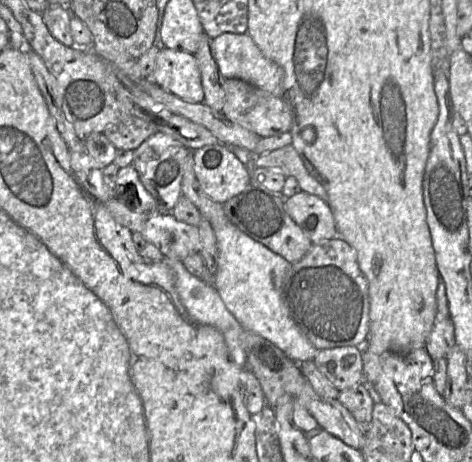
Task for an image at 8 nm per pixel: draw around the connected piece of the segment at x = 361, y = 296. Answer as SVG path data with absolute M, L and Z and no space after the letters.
M340 236L312 244L300 261L291 264L282 301L300 332L318 351L366 342L370 325L368 281L359 267L356 250Z

